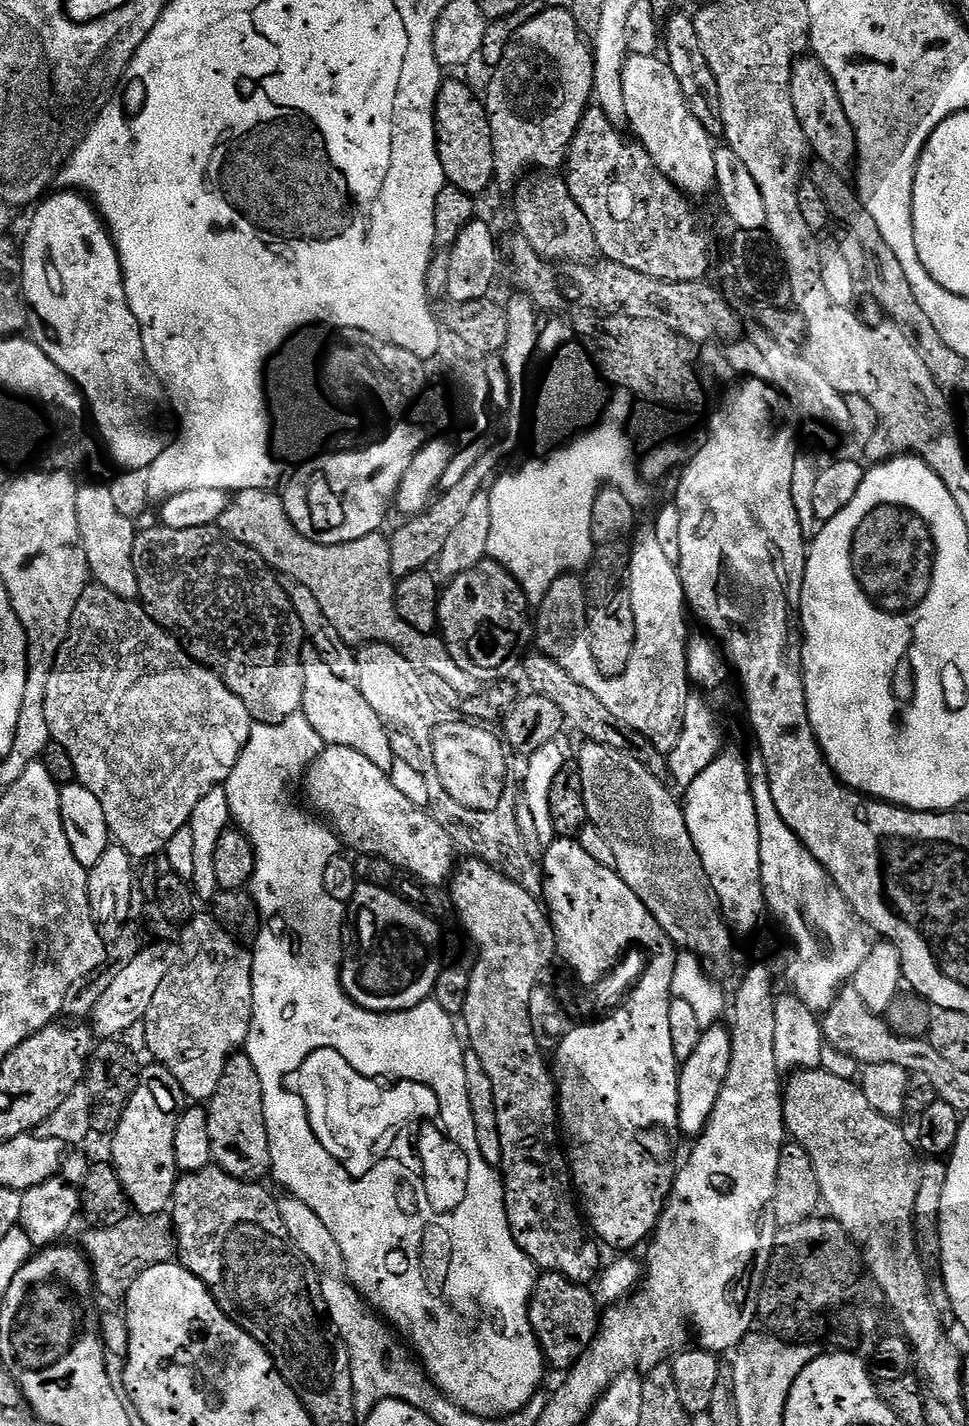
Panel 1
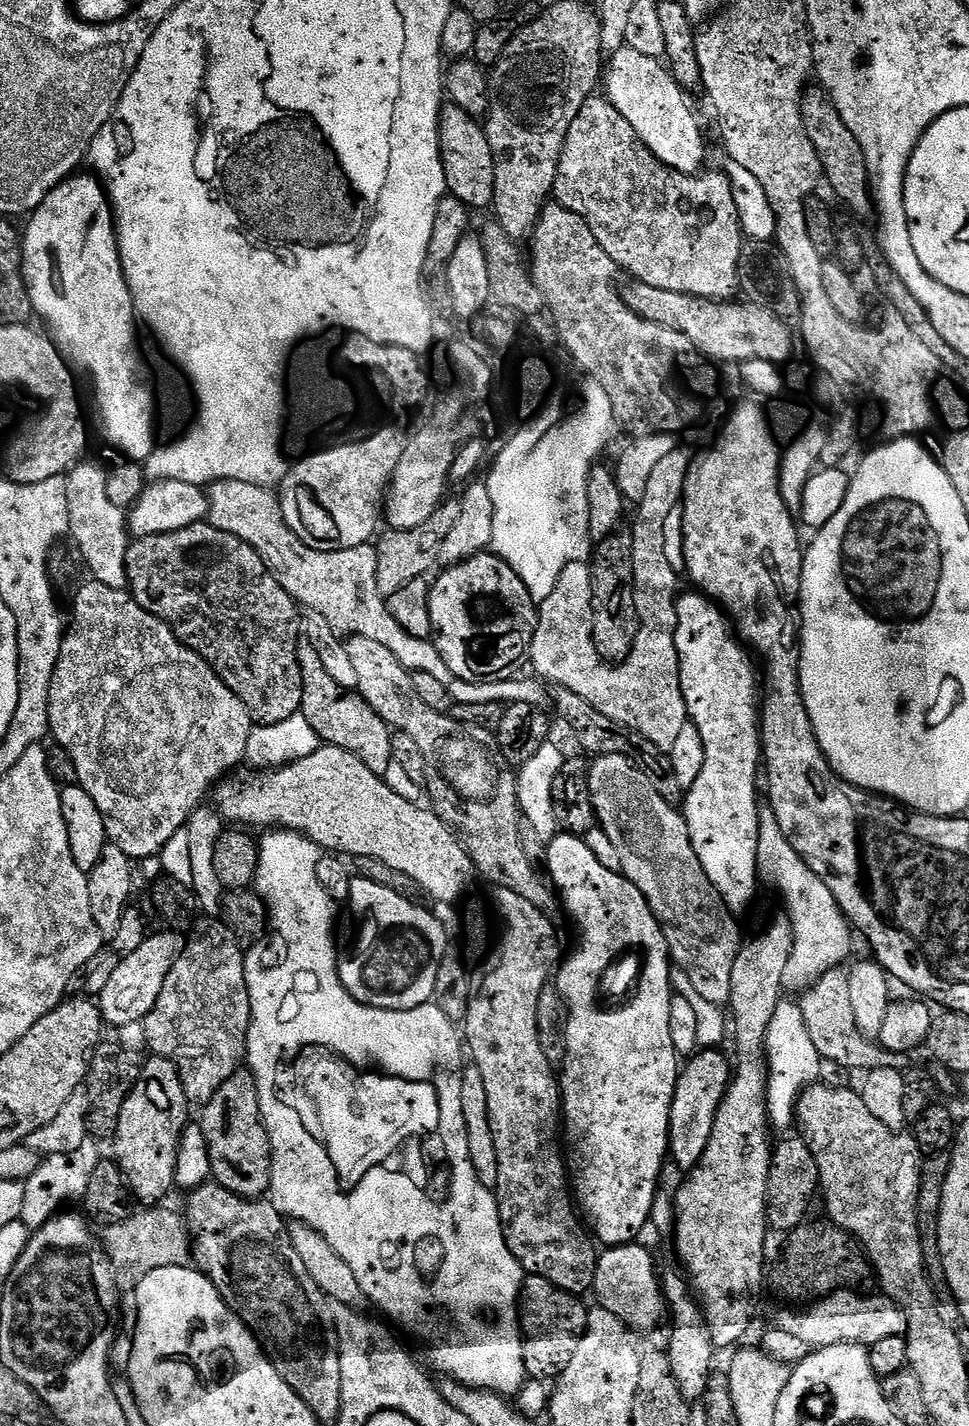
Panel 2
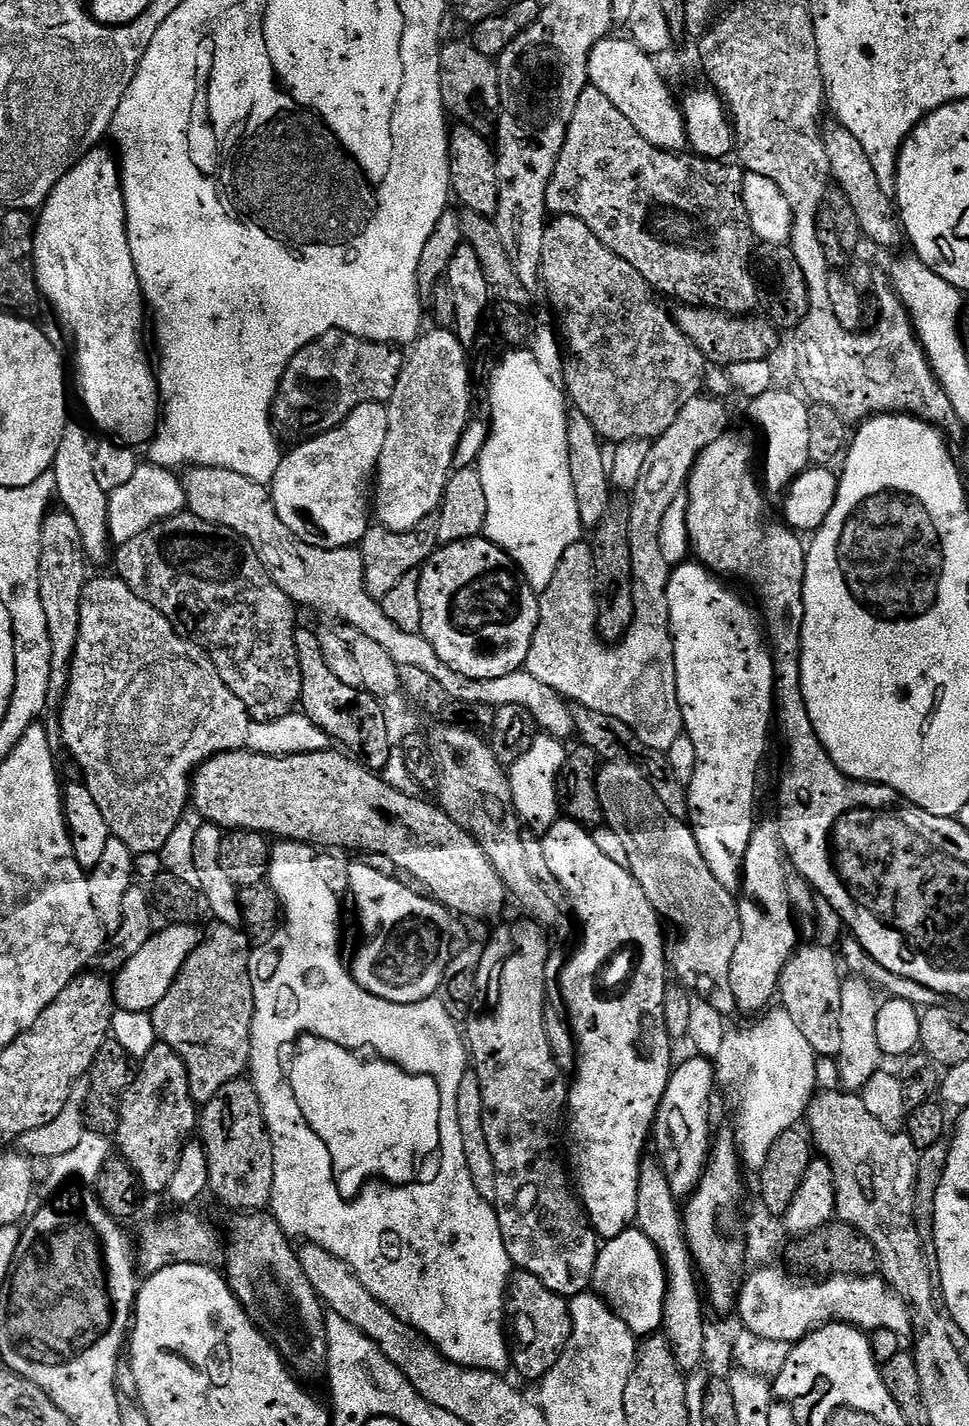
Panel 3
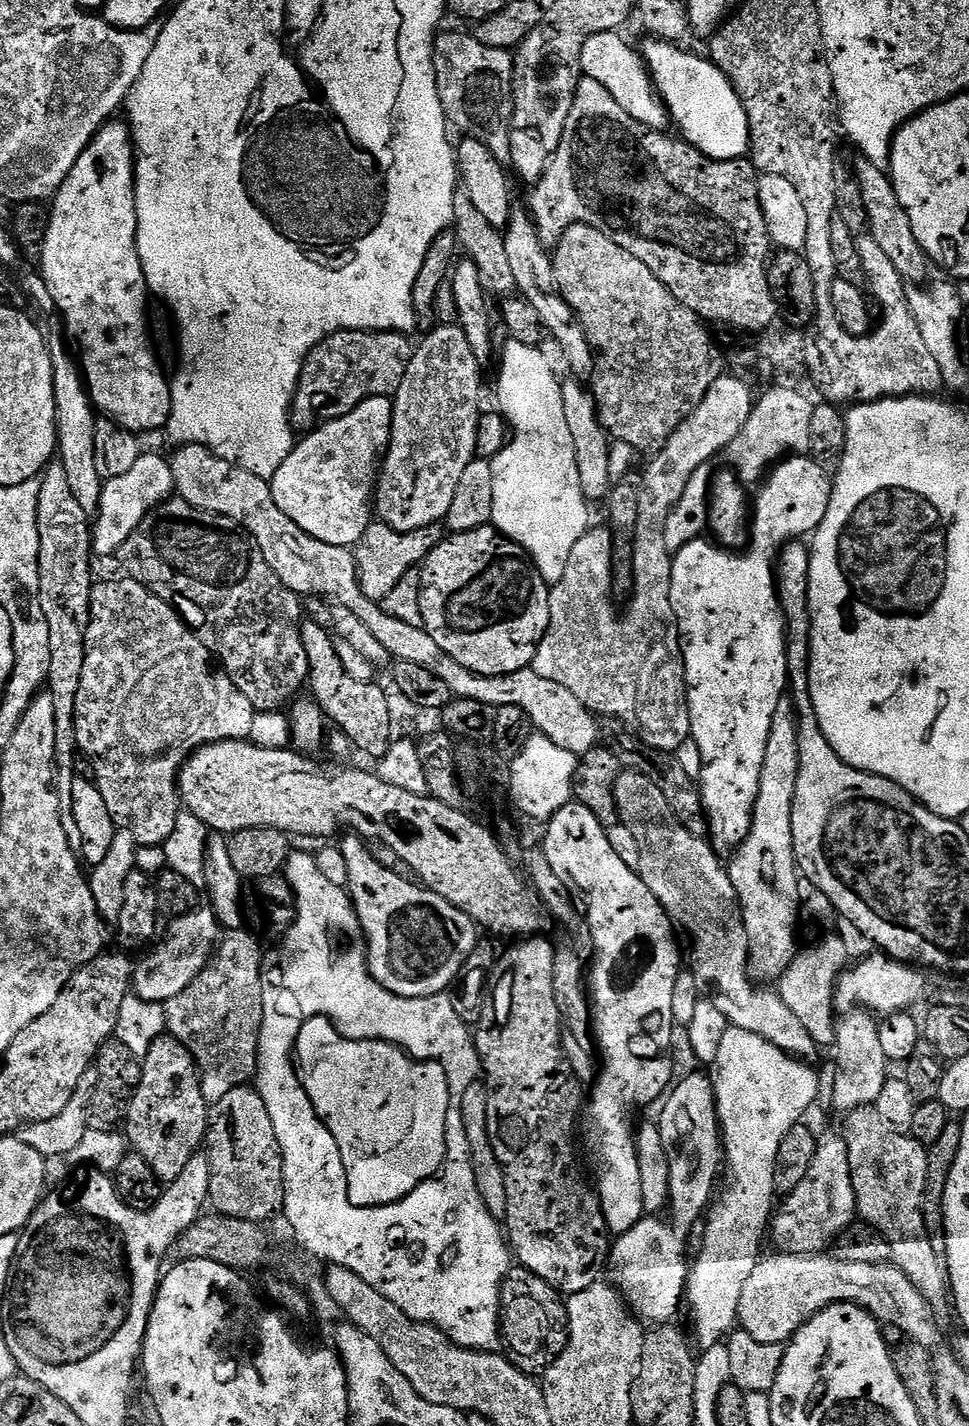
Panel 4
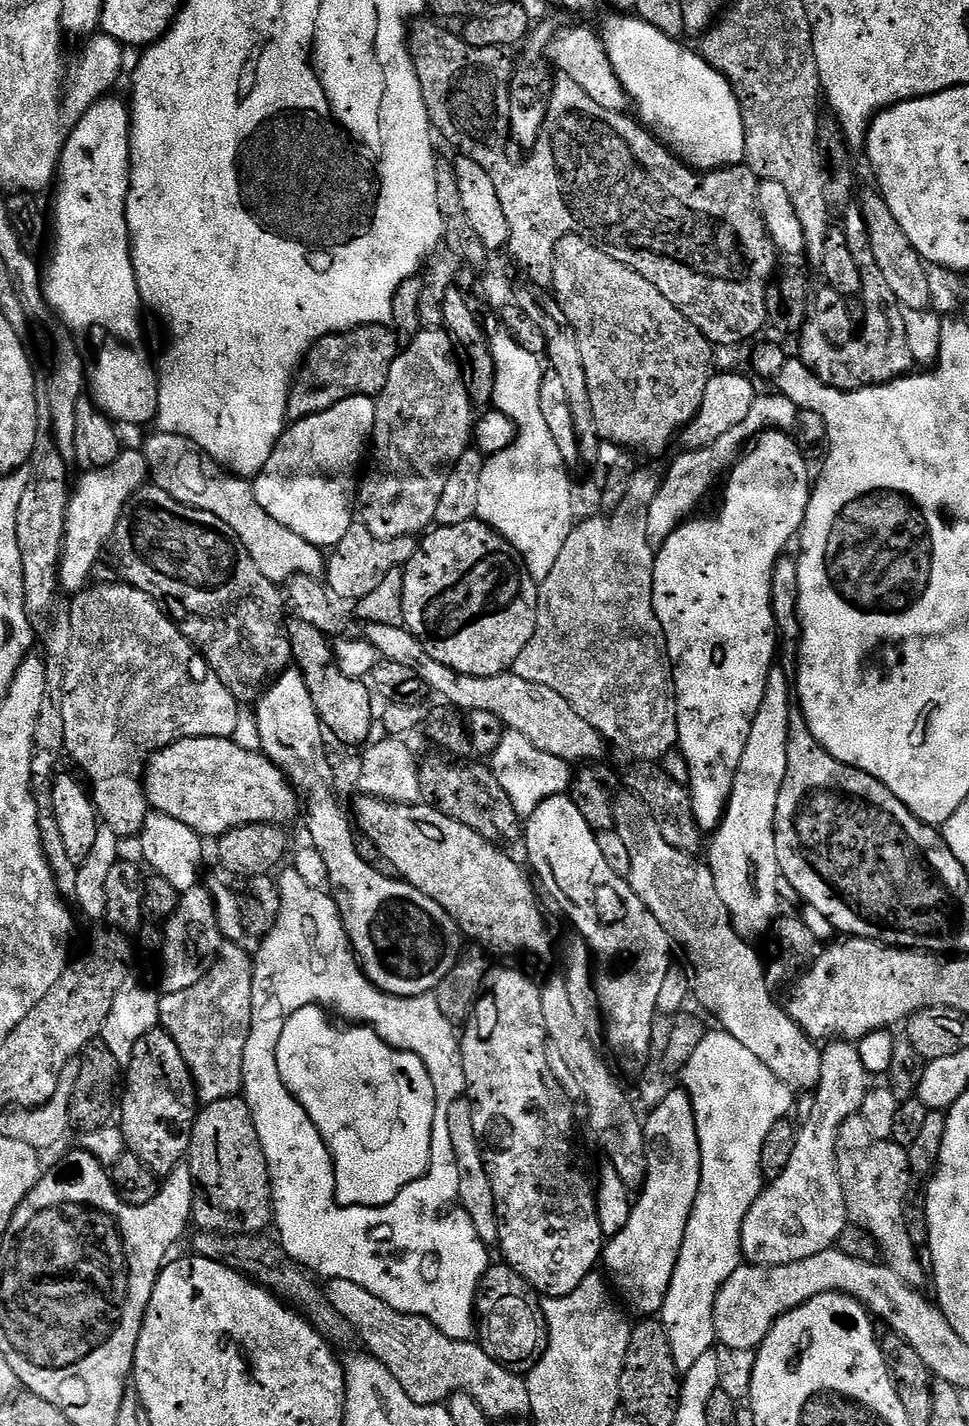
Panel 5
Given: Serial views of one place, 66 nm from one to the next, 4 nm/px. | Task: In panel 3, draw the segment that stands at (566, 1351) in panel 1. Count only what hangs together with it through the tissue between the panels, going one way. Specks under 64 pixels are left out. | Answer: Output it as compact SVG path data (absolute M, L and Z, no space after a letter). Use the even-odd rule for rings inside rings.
M520 1270L511 1278L516 1282L516 1304L520 1304L520 1316L510 1320L510 1328L513 1333L524 1332L524 1340L528 1340L528 1352L524 1352L520 1364L532 1372L532 1382L536 1382L560 1361L570 1340L572 1312L568 1308L569 1301L558 1293L552 1293L534 1274Z

